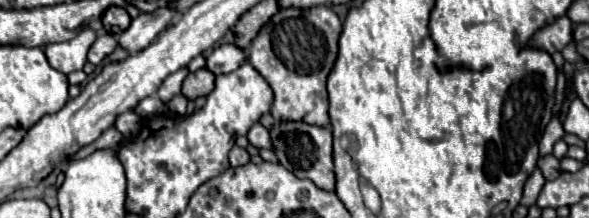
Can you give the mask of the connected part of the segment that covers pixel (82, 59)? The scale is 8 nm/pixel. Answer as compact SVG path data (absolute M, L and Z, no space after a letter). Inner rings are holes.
M84 28L72 40L48 44L44 52L52 68L70 74L74 70L82 70L82 66L86 64L86 54L94 40L96 40L96 32L92 28Z

